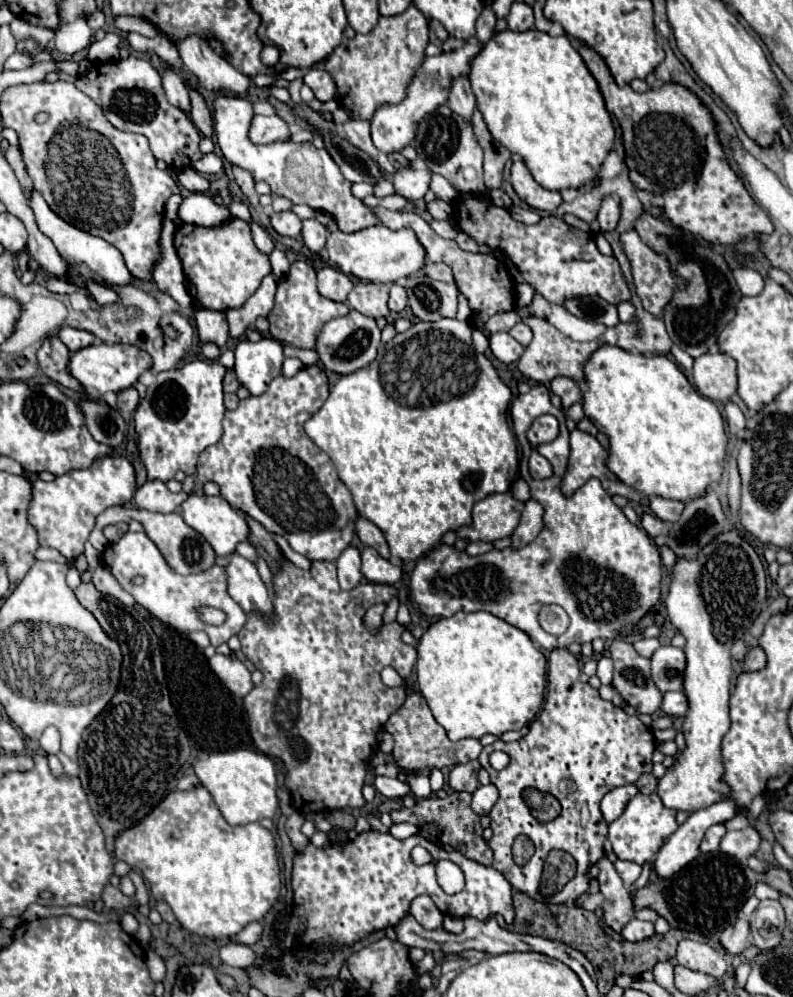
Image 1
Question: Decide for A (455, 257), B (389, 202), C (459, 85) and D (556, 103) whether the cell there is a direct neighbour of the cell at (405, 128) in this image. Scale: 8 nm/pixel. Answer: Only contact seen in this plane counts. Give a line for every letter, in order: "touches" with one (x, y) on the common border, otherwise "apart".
A: apart
B: apart
C: touches (451, 85)
D: touches (473, 59)

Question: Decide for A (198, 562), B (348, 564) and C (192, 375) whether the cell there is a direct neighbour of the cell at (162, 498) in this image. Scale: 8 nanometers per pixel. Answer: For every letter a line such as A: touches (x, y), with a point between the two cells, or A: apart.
A: touches (154, 510)
B: apart
C: touches (157, 478)

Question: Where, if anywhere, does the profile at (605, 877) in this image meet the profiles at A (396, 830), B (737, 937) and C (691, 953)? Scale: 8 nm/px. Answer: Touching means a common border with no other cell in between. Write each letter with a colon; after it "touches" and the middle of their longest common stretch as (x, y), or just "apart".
A: apart
B: apart
C: apart

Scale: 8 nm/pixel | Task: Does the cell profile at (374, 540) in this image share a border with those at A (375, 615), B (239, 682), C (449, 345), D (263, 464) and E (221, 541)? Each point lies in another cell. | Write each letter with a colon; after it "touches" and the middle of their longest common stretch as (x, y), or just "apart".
A: apart
B: apart
C: touches (381, 532)
D: touches (354, 527)
E: apart

